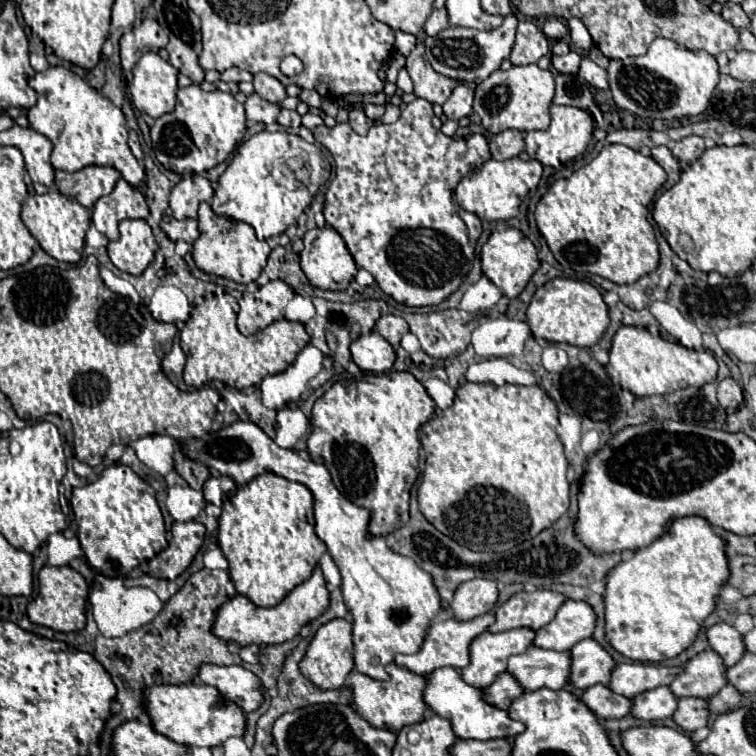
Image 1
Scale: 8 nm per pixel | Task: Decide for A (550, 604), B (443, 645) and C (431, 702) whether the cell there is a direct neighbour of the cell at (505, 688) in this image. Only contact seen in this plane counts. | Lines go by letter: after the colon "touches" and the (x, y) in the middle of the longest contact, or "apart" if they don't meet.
A: apart
B: apart
C: touches (489, 703)

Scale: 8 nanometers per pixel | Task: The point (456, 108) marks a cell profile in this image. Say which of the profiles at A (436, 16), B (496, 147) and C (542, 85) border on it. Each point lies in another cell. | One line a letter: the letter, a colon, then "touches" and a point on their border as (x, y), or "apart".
A: apart
B: apart
C: touches (472, 100)

